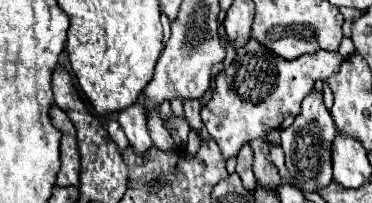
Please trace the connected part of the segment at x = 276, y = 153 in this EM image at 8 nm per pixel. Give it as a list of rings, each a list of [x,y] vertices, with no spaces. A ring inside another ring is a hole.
[[[270,144],[270,160],[274,162],[274,166],[278,168],[280,176],[284,182],[292,183],[292,176],[286,176],[286,166],[284,166],[284,152],[280,148],[280,144]]]

